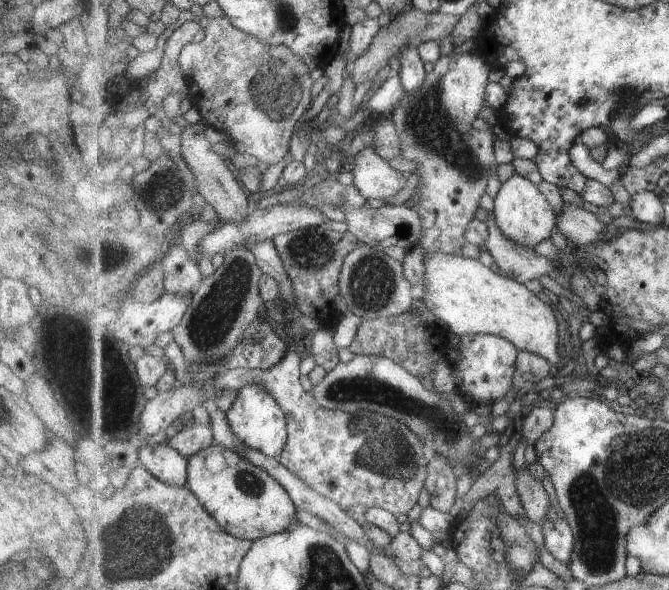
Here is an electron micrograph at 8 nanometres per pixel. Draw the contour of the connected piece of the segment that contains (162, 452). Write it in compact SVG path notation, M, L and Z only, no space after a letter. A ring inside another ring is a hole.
M165 442L142 447L140 462L165 484L188 484L189 459Z

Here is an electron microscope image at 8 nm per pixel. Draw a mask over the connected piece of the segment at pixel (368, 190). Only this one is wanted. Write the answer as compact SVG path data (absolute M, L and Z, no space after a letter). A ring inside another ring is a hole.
M373 145L363 146L353 156L353 184L355 188L371 200L372 198L391 198L397 196L407 182L408 174L395 170Z

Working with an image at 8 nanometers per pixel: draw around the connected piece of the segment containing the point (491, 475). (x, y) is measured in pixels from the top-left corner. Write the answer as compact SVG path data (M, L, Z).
M502 439L500 441L498 446L498 457L491 463L491 468L483 470L480 476L474 479L467 493L464 494L463 497L457 498L455 504L451 506L451 510L449 510L448 513L453 516L454 520L465 518L467 514L471 512L471 508L473 508L481 498L491 494L491 492L495 492L501 500L505 510L507 510L511 516L515 516L515 518L521 522L521 526L523 526L528 533L537 533L537 525L528 518L520 501L520 497L516 492L516 476L514 473L516 470L511 464L512 456L515 452L517 452L517 444L514 439Z

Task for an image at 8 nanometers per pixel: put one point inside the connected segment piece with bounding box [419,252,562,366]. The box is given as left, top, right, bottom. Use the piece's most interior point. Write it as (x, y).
(470, 298)

